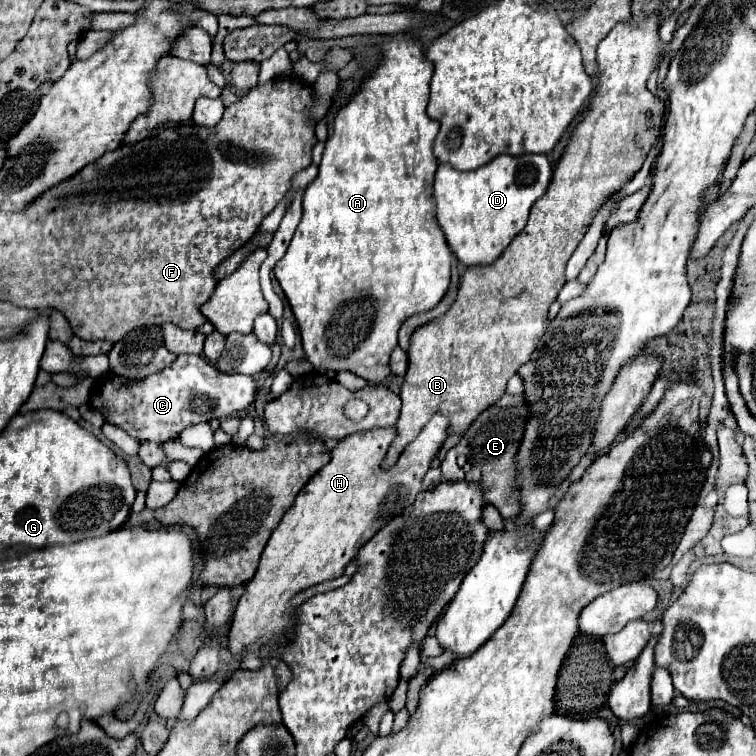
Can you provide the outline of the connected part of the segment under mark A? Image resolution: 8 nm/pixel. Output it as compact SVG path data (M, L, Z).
M397 36L391 42L383 44L385 58L381 60L375 74L365 80L361 90L351 98L347 106L343 106L333 122L333 134L329 136L323 152L323 160L319 164L319 176L305 188L303 194L303 220L295 230L295 236L285 252L285 256L275 266L275 278L279 280L291 310L295 314L295 320L299 324L299 332L303 338L303 350L307 360L313 364L313 368L321 374L335 376L337 372L353 372L361 378L365 378L371 384L379 384L385 378L389 378L389 354L397 344L397 332L401 324L419 312L427 312L439 304L439 300L445 296L451 280L451 250L447 246L447 240L435 220L435 202L433 202L433 176L437 170L437 160L433 156L433 140L439 132L439 122L431 120L425 112L429 102L429 82L433 76L433 64L425 58L421 44L417 40L411 40L407 36Z

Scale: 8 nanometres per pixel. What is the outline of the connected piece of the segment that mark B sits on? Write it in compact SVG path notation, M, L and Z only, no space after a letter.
M651 16L639 26L635 22L617 24L597 48L599 76L597 90L589 100L589 108L583 120L573 128L569 146L561 160L553 168L553 180L545 196L531 208L529 222L519 232L505 252L489 266L471 266L461 278L459 294L453 306L439 320L419 326L409 342L409 366L401 384L399 398L403 402L401 416L397 422L397 438L387 452L387 468L395 466L399 454L409 442L417 438L421 428L433 414L449 418L449 434L465 434L465 430L477 420L477 416L495 404L507 388L511 376L529 362L541 336L547 332L547 312L559 290L565 286L565 264L583 240L589 224L593 222L599 208L607 198L625 186L635 172L643 166L647 152L653 148L665 102L657 100L645 86L653 64L659 60L659 18Z

